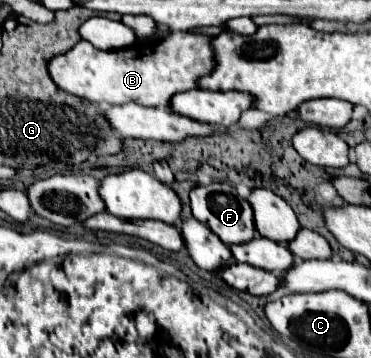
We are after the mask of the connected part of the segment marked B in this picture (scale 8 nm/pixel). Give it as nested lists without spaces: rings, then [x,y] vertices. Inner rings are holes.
[[[174,32],[148,46],[108,52],[80,40],[74,48],[70,48],[70,52],[54,56],[48,64],[48,72],[58,88],[92,104],[136,102],[142,106],[164,108],[176,92],[196,88],[196,80],[214,68],[214,54],[210,50],[210,36],[194,36],[190,32]]]

